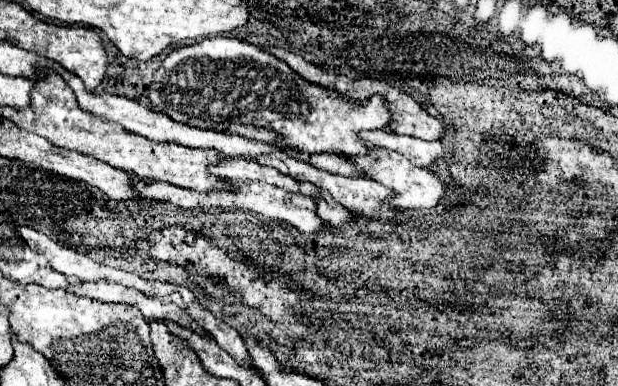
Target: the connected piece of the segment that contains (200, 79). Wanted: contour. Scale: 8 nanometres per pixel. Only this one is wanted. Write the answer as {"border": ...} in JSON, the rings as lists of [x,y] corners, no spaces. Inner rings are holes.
{"border":[[[229,37],[203,39],[195,45],[175,49],[165,57],[163,65],[157,69],[147,91],[151,105],[155,109],[161,109],[175,121],[215,131],[223,131],[233,123],[267,127],[281,133],[291,147],[305,153],[329,153],[345,157],[363,155],[369,151],[369,147],[359,137],[359,133],[387,129],[391,123],[391,109],[387,107],[387,101],[381,99],[381,95],[373,95],[363,103],[351,103],[351,99],[343,99],[343,95],[339,95],[337,91],[307,83],[283,61],[275,59],[267,51],[261,51],[261,47]]]}

